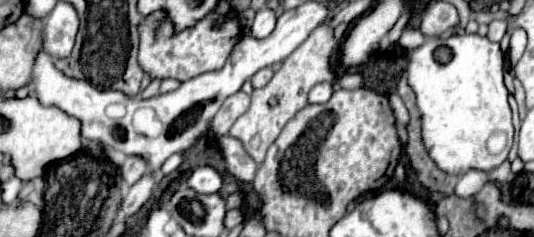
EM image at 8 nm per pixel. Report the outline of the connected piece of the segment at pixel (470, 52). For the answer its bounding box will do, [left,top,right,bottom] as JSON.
[406,35,514,175]

